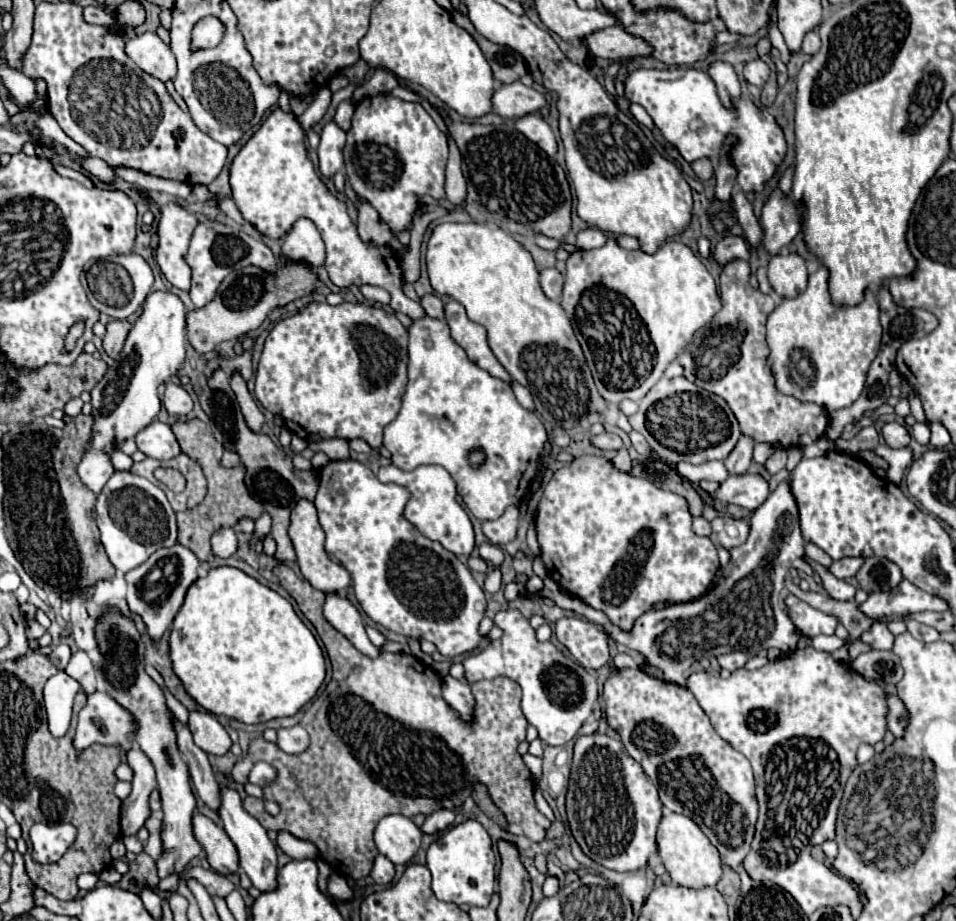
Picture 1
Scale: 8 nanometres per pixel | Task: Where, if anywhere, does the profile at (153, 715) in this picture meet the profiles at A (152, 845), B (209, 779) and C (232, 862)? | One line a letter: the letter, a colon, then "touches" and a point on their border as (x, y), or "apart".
A: touches (162, 846)
B: touches (184, 758)
C: touches (194, 834)

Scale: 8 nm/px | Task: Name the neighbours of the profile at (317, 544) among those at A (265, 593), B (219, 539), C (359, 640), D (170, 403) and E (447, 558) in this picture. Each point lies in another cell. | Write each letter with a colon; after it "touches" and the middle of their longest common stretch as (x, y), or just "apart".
A: apart
B: apart
C: touches (335, 592)
D: apart
E: touches (328, 553)

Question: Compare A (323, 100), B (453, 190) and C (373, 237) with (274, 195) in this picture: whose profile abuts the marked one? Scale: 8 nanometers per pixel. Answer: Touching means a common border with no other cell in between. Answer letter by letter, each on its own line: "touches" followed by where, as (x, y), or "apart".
A: touches (301, 125)
B: apart
C: touches (366, 242)

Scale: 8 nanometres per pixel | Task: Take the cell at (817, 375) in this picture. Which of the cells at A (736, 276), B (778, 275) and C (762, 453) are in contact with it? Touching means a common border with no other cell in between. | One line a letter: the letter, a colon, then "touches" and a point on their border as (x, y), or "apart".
A: touches (773, 375)
B: touches (799, 293)
C: apart

